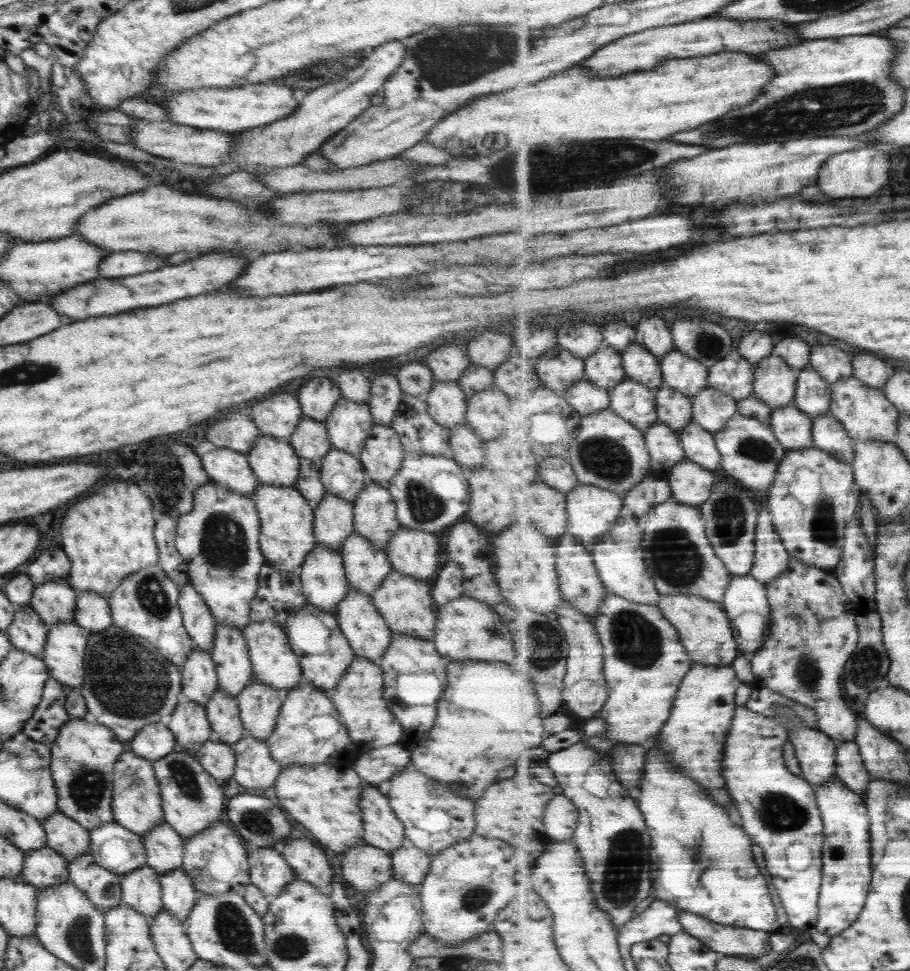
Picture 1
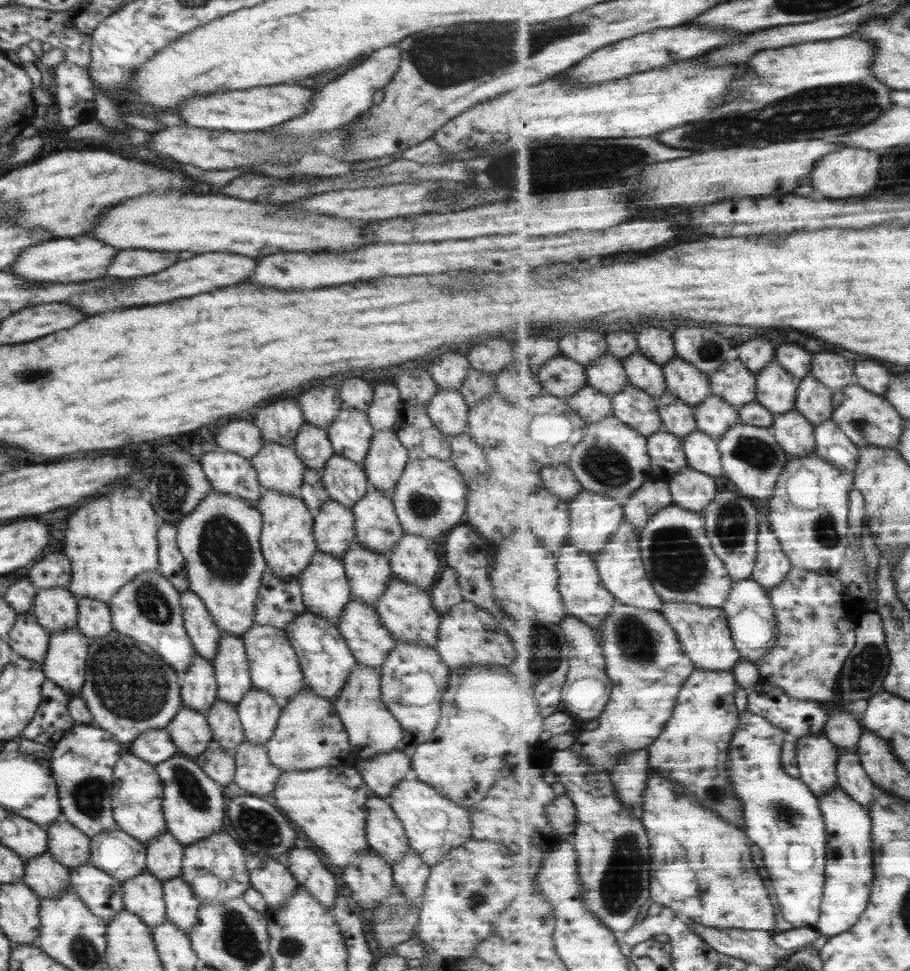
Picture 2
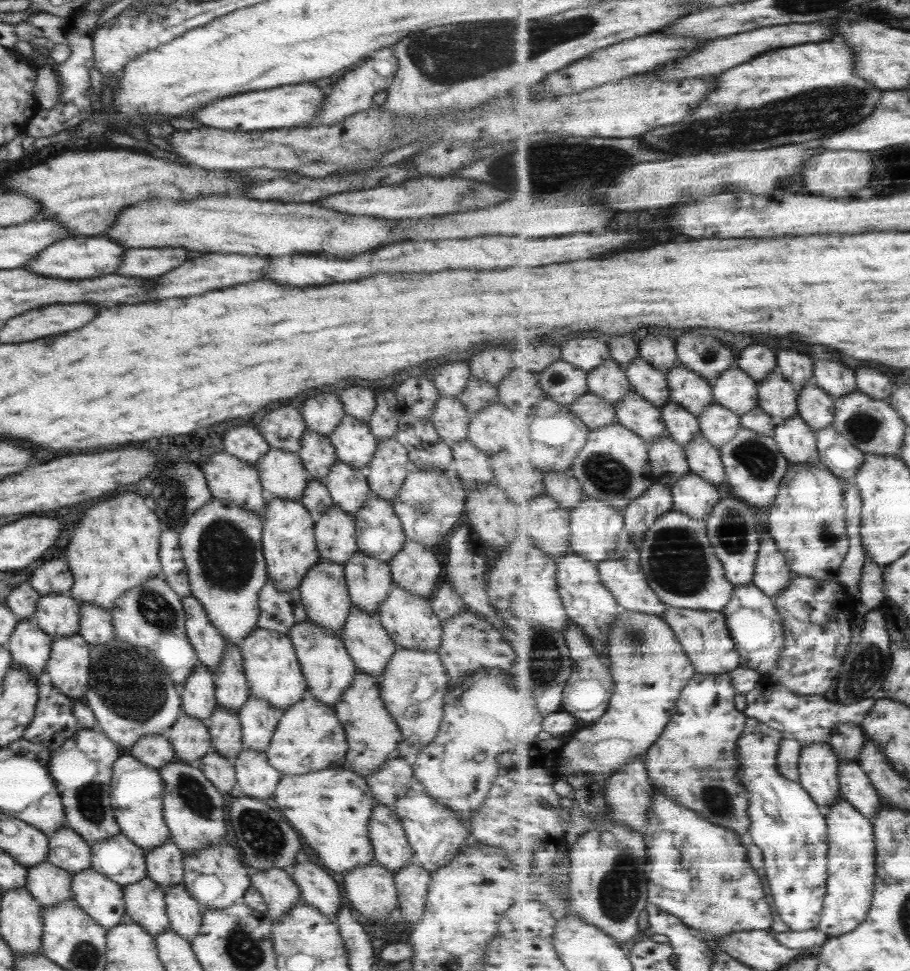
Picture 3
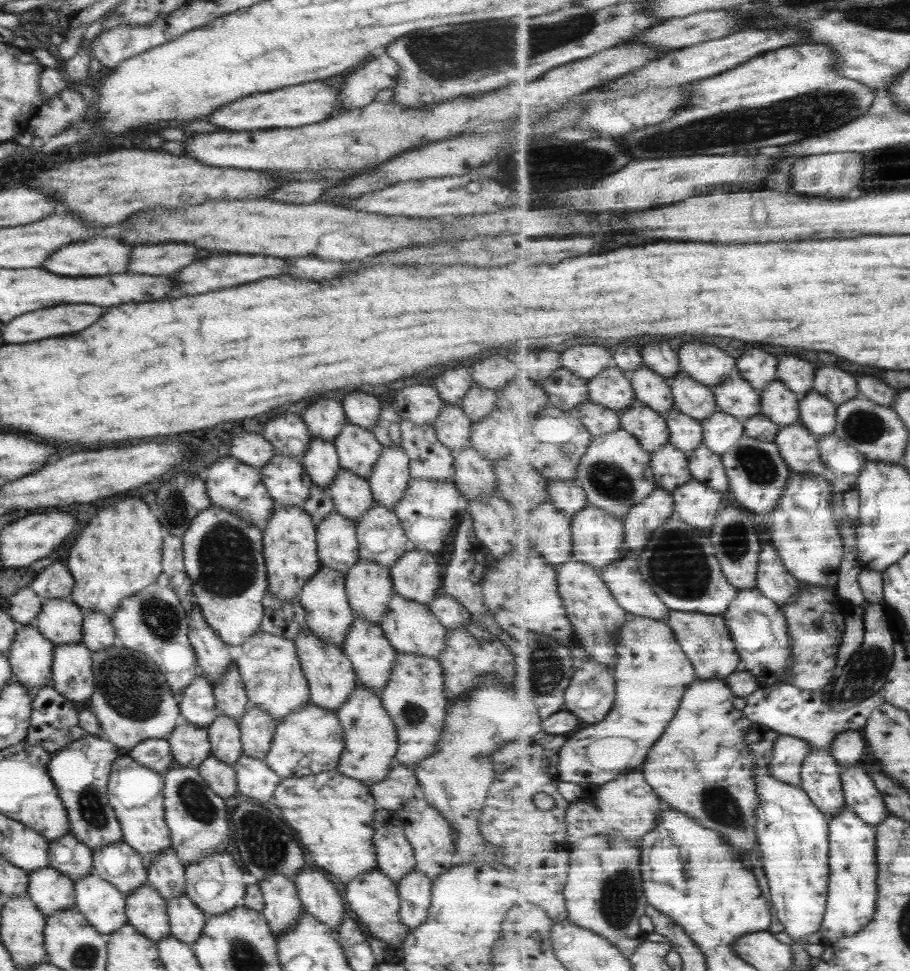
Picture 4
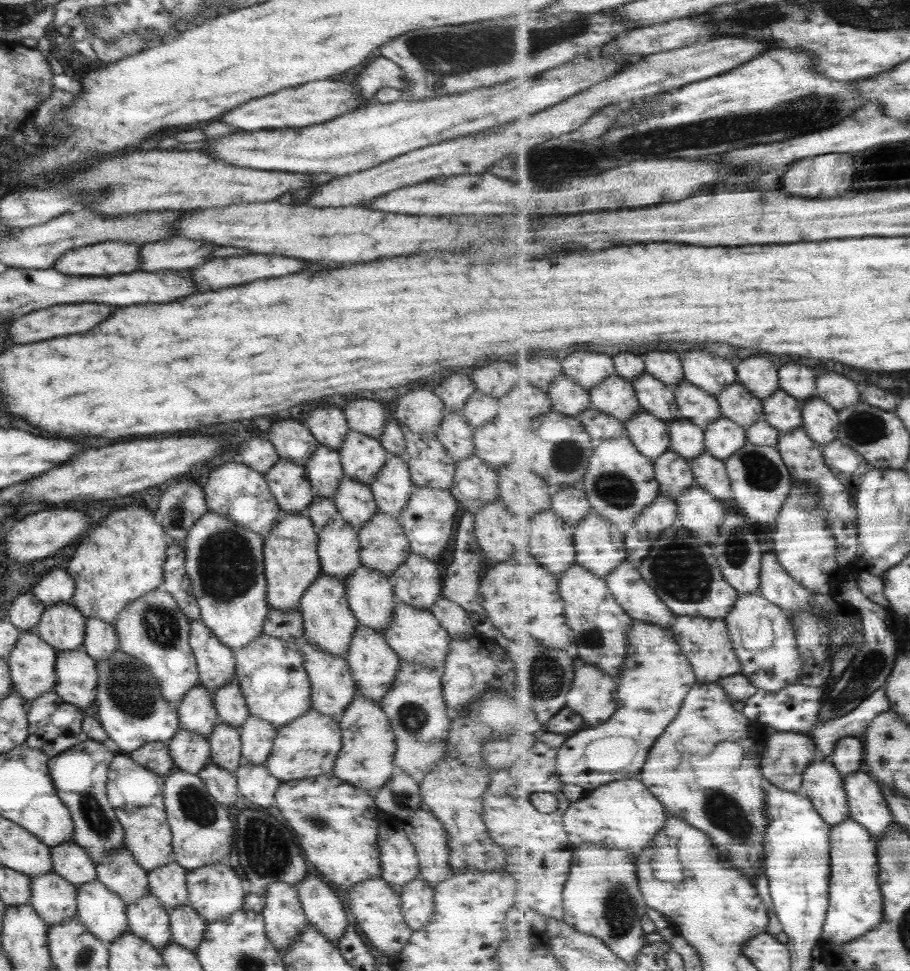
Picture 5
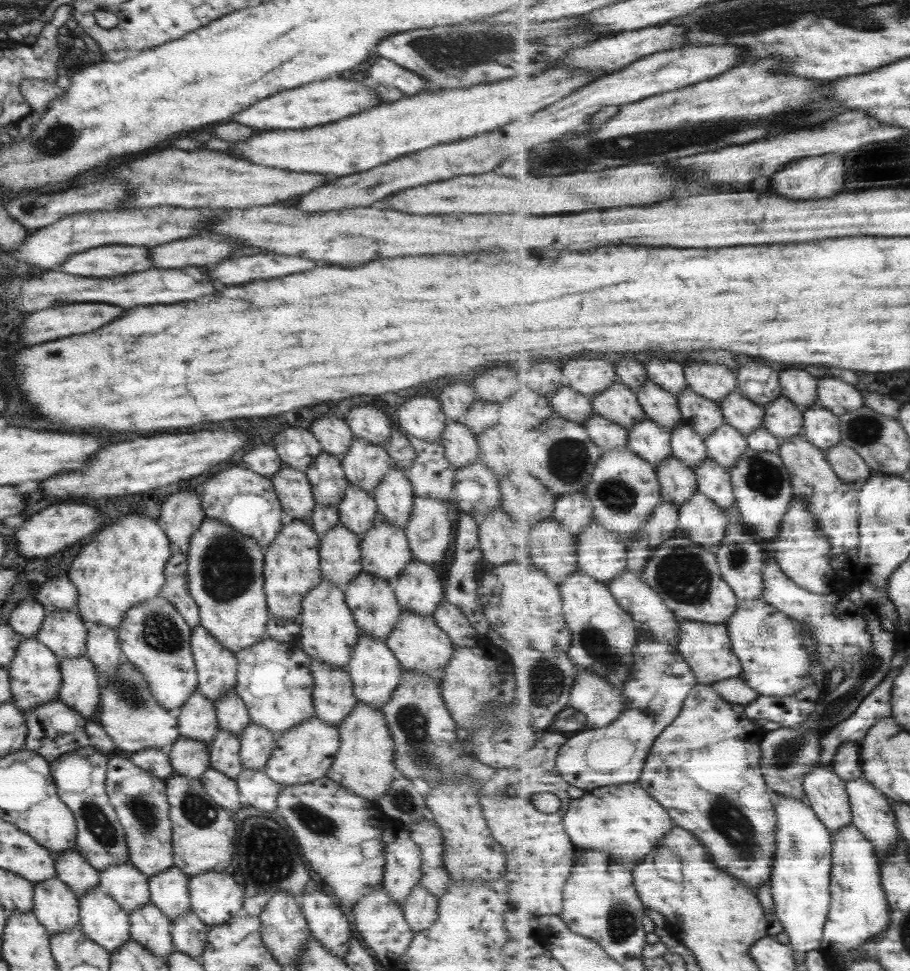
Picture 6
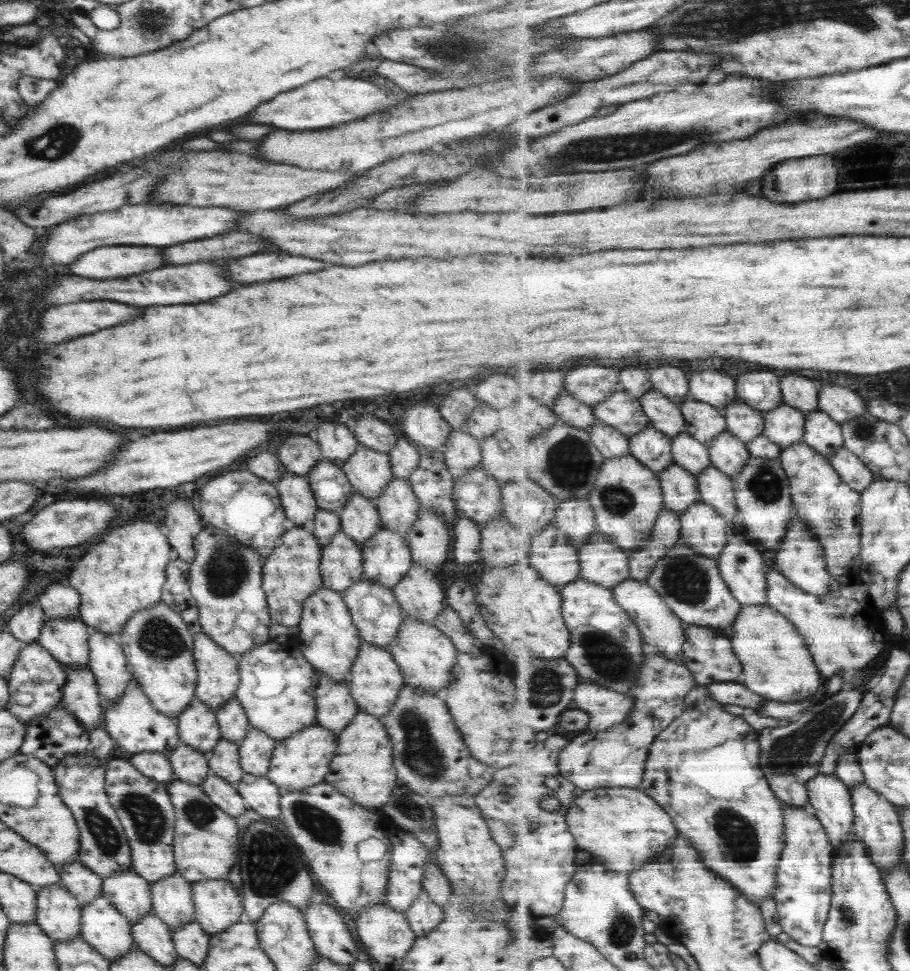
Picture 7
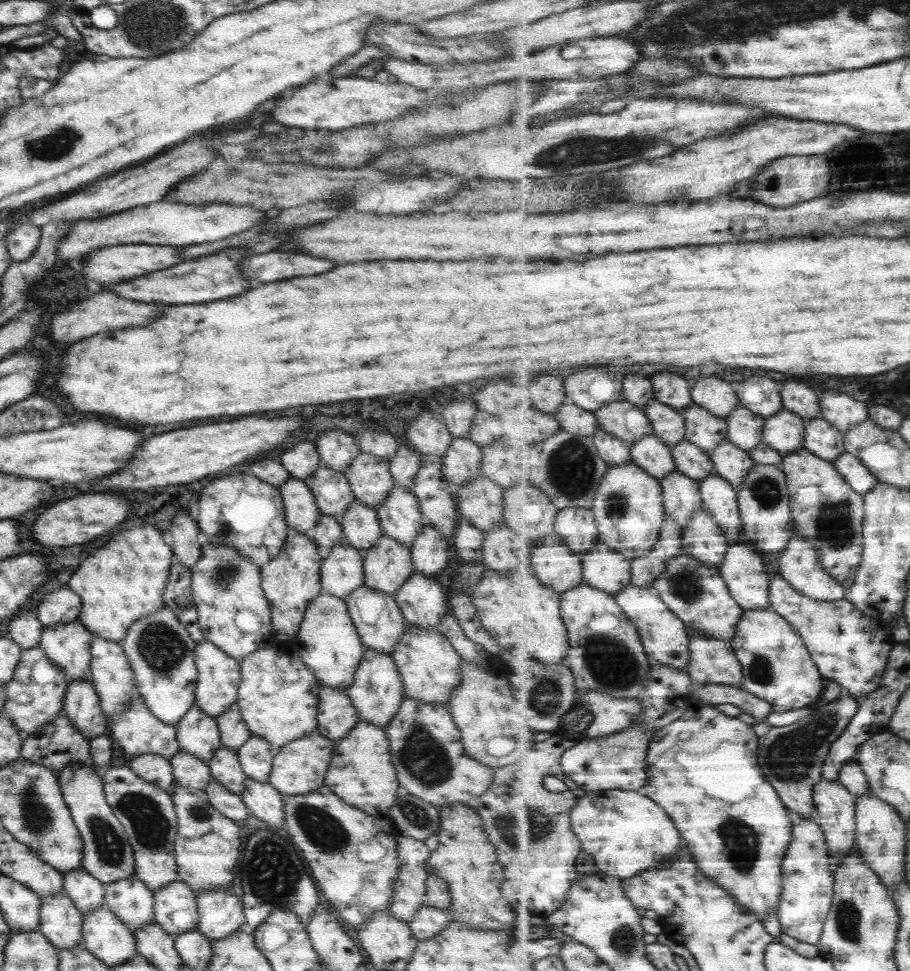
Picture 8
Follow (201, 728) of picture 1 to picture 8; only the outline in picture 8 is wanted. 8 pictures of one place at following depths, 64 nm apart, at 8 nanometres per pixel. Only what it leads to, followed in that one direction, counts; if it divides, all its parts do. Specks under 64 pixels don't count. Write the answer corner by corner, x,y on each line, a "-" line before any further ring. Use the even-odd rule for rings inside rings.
185,750
179,751
169,759
175,778
174,784
192,792
203,792
213,780
208,763

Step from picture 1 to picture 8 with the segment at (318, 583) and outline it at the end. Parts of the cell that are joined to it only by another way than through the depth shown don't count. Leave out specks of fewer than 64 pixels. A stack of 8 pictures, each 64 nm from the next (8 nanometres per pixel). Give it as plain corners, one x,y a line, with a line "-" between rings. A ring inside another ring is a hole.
320,592
306,607
304,618
297,632
300,640
298,655
319,680
321,686
346,690
352,686
358,663
365,646
349,615
347,604
338,596

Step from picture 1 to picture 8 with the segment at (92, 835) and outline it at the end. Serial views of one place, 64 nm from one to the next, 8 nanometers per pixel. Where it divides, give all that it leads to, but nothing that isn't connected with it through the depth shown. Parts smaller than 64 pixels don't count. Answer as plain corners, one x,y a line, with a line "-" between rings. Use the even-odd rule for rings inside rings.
135,876
106,885
104,900
105,905
133,932
155,920
154,891

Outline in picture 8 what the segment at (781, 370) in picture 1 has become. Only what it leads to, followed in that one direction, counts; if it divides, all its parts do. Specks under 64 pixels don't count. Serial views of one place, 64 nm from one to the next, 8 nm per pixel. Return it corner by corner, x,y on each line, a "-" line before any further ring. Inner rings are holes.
784,408
768,418
765,441
786,457
791,452
805,448
807,425
805,417

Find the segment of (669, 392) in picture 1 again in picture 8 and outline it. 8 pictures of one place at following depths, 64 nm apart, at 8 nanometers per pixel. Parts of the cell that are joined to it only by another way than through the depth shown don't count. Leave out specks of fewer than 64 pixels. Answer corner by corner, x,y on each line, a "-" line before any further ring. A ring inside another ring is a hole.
687,438
678,446
673,447
673,453
677,469
694,477
694,480
704,481
716,473
715,462
711,458
712,454

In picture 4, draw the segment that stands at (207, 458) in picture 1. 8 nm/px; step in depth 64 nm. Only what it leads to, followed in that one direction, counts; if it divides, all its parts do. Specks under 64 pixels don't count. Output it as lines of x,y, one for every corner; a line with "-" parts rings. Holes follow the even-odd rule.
232,456
220,458
218,462
212,463
208,468
208,477
205,483
211,505
231,510
242,520
247,520
260,529
267,524
267,520
272,516
275,501
272,500
267,488
262,484
260,470
248,466

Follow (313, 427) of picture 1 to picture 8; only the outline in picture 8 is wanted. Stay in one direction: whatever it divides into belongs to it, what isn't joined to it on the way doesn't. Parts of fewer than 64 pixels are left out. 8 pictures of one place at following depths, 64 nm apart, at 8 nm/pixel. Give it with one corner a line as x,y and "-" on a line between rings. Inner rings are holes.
321,464
308,480
321,514
340,519
356,498
342,472

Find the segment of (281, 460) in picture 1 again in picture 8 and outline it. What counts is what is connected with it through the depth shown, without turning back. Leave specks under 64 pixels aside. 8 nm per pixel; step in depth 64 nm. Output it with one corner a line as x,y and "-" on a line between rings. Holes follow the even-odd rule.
290,477
279,487
279,491
285,506
285,520
290,531
311,533
321,512
308,481

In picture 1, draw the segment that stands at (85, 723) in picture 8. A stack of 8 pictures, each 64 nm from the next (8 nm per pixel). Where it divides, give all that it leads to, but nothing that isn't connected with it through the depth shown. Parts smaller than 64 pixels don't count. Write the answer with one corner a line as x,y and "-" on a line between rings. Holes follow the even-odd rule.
75,621
51,625
47,632
47,641
41,659
46,663
48,674
67,689
79,688
84,682
84,655
90,631
86,631

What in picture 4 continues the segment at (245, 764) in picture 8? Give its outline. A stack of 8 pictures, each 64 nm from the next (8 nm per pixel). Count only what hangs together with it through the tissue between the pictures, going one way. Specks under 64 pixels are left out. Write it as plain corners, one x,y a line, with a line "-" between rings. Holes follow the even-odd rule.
247,705
244,716
239,720
243,754
250,758
266,757
277,724
277,718
266,714
257,706

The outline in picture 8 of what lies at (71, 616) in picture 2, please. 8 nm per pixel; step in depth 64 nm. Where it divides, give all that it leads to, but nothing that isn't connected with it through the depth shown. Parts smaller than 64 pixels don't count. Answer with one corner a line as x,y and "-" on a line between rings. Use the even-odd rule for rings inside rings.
61,622
43,627
38,647
71,680
87,680
93,639
94,634
80,622

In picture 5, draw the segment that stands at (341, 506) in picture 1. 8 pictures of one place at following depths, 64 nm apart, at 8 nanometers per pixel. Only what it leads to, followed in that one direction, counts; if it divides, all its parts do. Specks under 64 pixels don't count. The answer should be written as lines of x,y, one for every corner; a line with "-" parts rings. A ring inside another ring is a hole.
339,515
318,532
317,555
321,572
346,579
360,565
358,530

